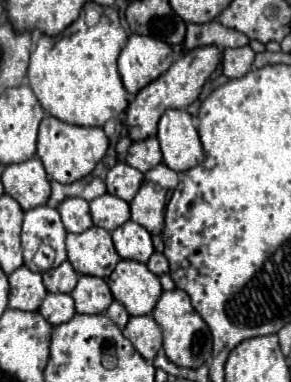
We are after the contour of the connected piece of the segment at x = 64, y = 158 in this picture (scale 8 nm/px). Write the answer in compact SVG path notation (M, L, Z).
M45 116L41 120L37 156L41 158L51 180L57 180L61 184L71 184L73 180L85 178L89 172L93 172L97 162L105 156L107 148L109 148L109 138L105 136L103 128L73 126L73 124L61 122L53 116Z

